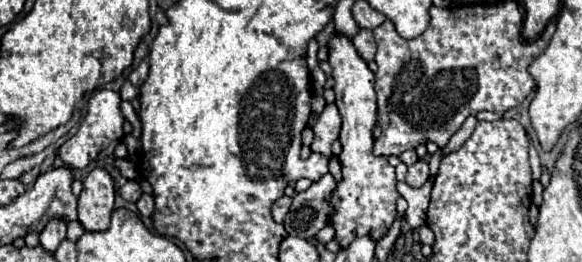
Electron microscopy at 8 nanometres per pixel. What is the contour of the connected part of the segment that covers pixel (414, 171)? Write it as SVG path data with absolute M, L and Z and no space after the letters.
M419 159L417 163L413 163L409 167L409 173L407 173L407 183L411 187L421 187L425 181L427 181L427 175L429 175L429 165L425 159Z

